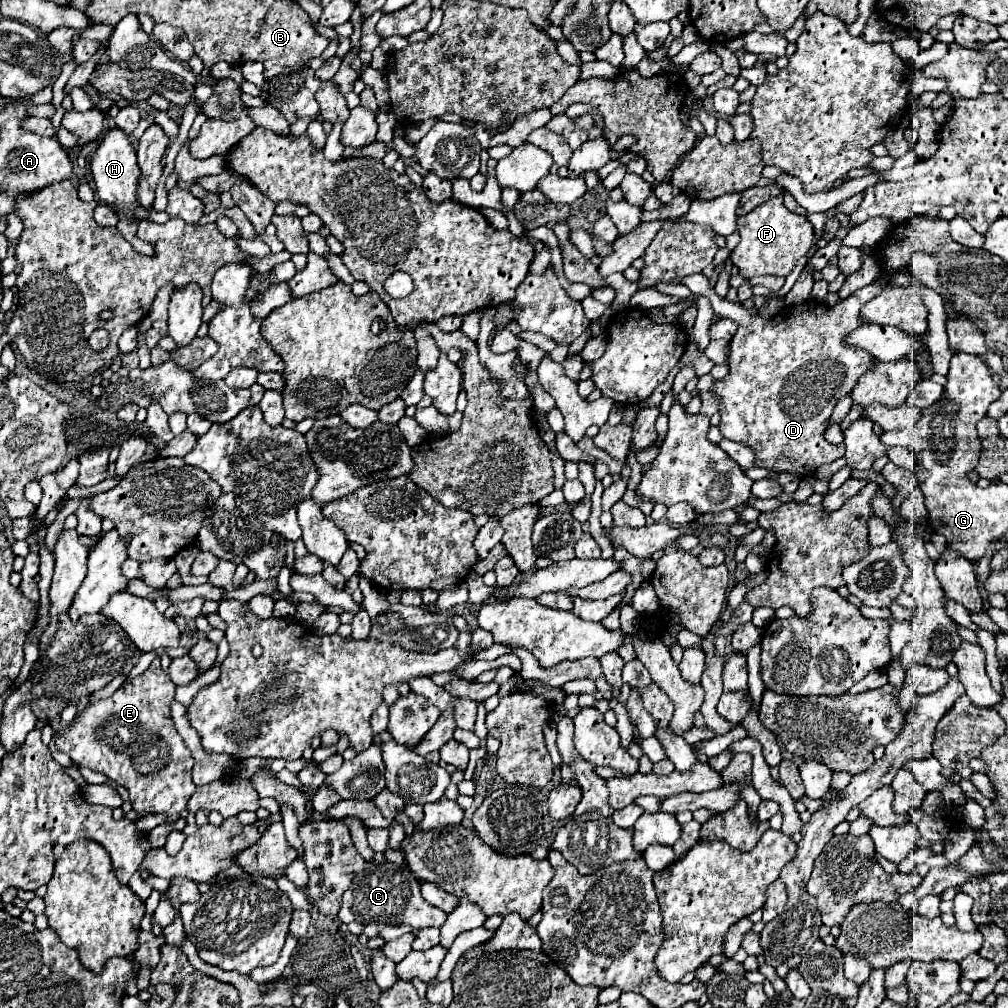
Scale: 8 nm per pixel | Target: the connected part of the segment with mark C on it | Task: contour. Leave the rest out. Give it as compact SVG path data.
M368 862L366 870L354 878L350 888L344 892L342 906L338 918L344 924L358 922L358 924L410 924L414 930L422 930L428 926L442 926L444 912L426 904L420 894L420 884L414 880L406 864L390 864L390 862Z

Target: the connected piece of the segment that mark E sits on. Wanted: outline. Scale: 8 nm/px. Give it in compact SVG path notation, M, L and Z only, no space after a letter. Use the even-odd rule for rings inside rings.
M156 658L148 670L136 678L130 678L122 688L118 688L110 698L102 698L90 702L74 722L74 726L56 738L56 746L60 752L66 752L76 766L88 766L94 772L100 772L120 786L124 786L130 794L132 808L136 812L154 810L156 814L168 814L168 824L178 820L178 814L186 808L190 796L196 786L192 782L192 754L186 750L180 734L174 730L174 722L170 718L170 702L174 700L176 686L170 682L168 674L160 666L160 658Z

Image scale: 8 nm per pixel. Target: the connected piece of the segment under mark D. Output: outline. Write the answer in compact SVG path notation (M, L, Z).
M704 274L684 278L680 284L688 286L696 296L708 296L716 314L738 322L738 332L730 340L730 372L710 386L710 392L720 400L718 428L722 436L752 448L756 454L754 466L802 478L812 476L822 464L842 458L844 444L826 442L824 430L836 402L852 392L858 378L874 362L872 354L846 346L842 338L862 324L858 316L860 308L874 298L882 286L872 282L836 306L810 304L808 300L796 306L784 306L776 316L766 320L756 316L754 308L746 310L742 304L720 298Z

